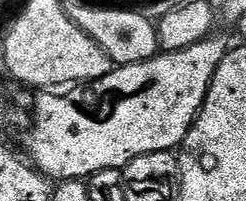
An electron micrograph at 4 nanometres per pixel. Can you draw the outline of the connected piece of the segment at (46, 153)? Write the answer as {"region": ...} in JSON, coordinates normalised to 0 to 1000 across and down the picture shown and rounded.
{"region":[[[862,179],[785,219],[785,239],[752,239],[736,259],[650,259],[630,284],[589,299],[573,318],[524,318],[520,328],[467,328],[419,388],[398,388],[390,408],[358,408],[317,438],[276,443],[268,458],[175,458],[142,507],[142,612],[126,627],[126,652],[110,667],[106,781],[142,841],[187,866],[207,896],[354,896],[374,876],[394,876],[431,846],[496,851],[533,801],[593,761],[654,761],[663,751],[707,751],[740,726],[752,677],[776,652],[776,627],[793,587],[817,557],[833,517],[833,478],[850,458],[858,388],[882,358],[898,299],[923,274],[931,214],[907,189]]]}

